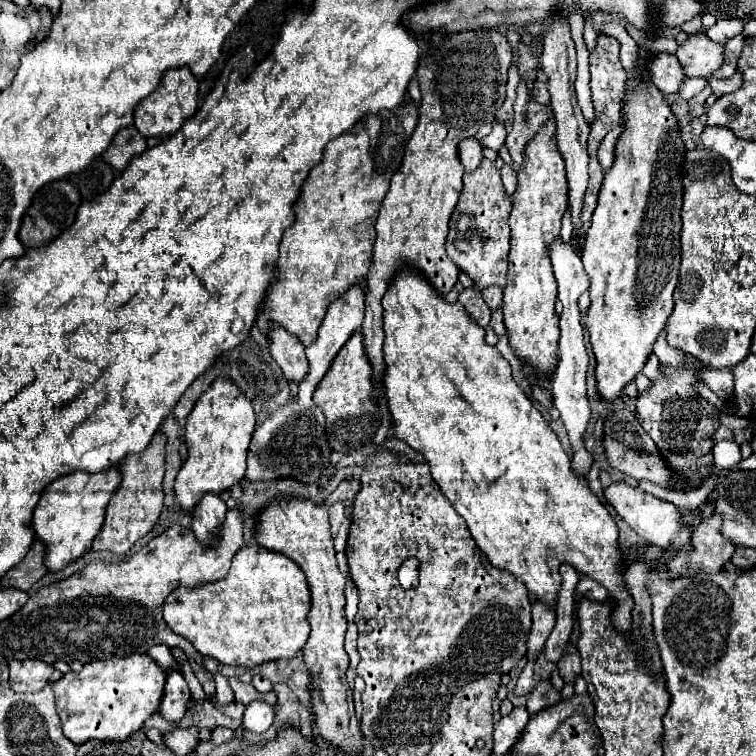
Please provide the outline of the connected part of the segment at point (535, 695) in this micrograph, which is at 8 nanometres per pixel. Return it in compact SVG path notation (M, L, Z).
M544 680L544 682L538 682L536 688L528 694L526 708L528 708L530 716L534 716L534 714L538 714L538 710L544 710L556 702L560 702L560 694L552 688L552 684L548 680Z

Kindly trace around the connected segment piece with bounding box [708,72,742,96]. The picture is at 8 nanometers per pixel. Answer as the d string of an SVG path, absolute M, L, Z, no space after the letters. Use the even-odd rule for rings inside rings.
M736 72L732 78L726 78L726 80L716 80L716 78L708 78L708 86L712 88L712 94L716 96L724 96L724 94L730 94L734 92L738 86L742 84L742 76Z

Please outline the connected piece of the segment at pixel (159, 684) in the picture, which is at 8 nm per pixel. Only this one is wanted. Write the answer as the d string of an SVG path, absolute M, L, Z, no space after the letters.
M148 654L92 660L84 664L80 672L64 674L52 682L64 736L74 744L88 740L128 740L128 736L140 730L144 720L158 710L164 682L164 670Z

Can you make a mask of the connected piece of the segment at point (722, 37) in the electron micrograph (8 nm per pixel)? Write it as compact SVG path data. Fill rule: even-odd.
M732 18L732 20L718 20L712 28L706 30L706 36L724 46L730 38L734 38L736 34L740 34L742 28L744 28L744 22L740 22L738 18Z

